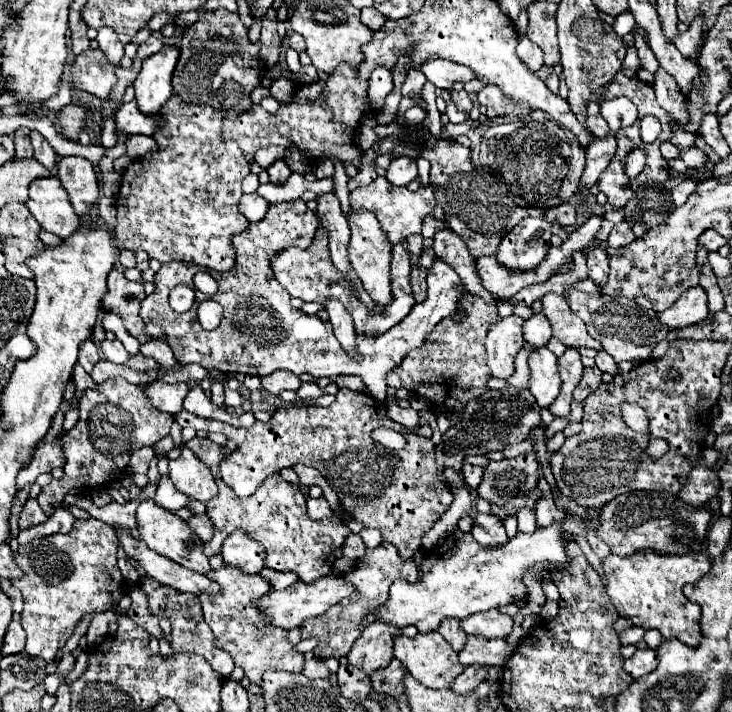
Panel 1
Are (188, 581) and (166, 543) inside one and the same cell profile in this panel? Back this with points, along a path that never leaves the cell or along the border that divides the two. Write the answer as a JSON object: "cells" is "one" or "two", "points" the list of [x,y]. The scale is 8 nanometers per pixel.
{"cells":"two","points":[[138,536],[157,554],[161,554],[161,556],[168,558],[170,561],[177,562],[178,565],[185,566],[186,569],[207,575]]}

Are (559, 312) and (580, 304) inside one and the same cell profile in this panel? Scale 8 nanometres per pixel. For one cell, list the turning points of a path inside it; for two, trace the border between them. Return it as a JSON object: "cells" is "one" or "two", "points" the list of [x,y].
{"cells":"two","points":[[565,296],[570,309],[582,321],[585,321],[589,334],[604,346],[604,351]]}

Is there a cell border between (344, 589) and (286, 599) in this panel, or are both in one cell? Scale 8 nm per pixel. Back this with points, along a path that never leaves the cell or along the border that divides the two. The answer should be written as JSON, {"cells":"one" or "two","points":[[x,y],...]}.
{"cells":"one","points":[[310,608]]}

